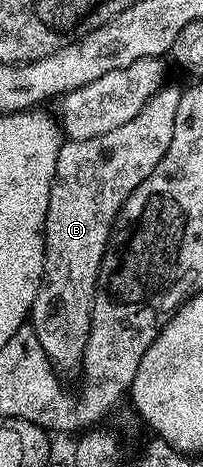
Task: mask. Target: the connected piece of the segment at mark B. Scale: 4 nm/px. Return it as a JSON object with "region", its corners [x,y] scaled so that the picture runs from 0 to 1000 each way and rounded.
{"region":[[[813,180],[729,216],[719,231],[640,257],[640,266],[601,266],[601,274],[562,274],[562,283],[522,283],[443,300],[335,300],[296,315],[217,473],[217,589],[187,634],[167,634],[148,675],[148,696],[187,719],[187,737],[207,737],[212,752],[281,794],[355,792],[409,777],[414,747],[453,709],[483,591],[512,570],[512,542],[552,514],[571,467],[631,422],[700,394],[700,385],[719,385],[719,377],[759,368],[759,360],[778,360],[778,343],[818,334],[818,317],[837,317],[837,300],[857,291],[857,248],[877,248],[892,199],[892,186]]]}

